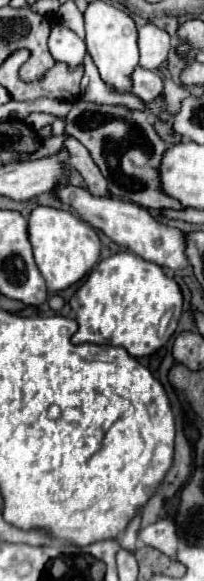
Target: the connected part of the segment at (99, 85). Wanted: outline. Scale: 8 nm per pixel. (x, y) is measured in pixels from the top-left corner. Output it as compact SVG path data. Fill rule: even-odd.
M87 56L85 62L85 74L81 80L81 100L93 102L93 104L113 104L113 106L123 106L127 110L147 110L147 104L139 100L135 94L121 94L107 86L101 78L99 72L95 70L95 64Z

